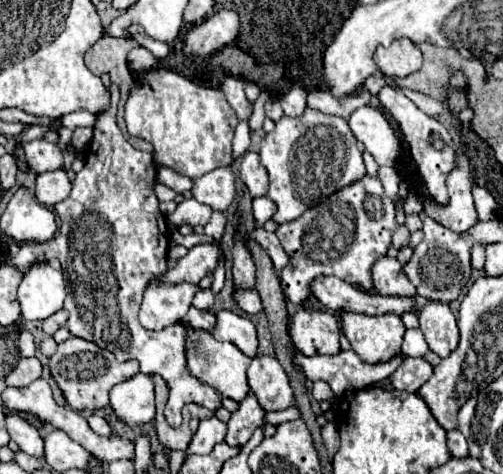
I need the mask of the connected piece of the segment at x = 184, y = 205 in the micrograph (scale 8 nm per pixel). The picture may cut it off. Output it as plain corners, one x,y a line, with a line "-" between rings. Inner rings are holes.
184,199
182,203
178,203
176,211
170,215
170,221
174,225
206,225
208,219
210,219
210,213
212,209
196,199

